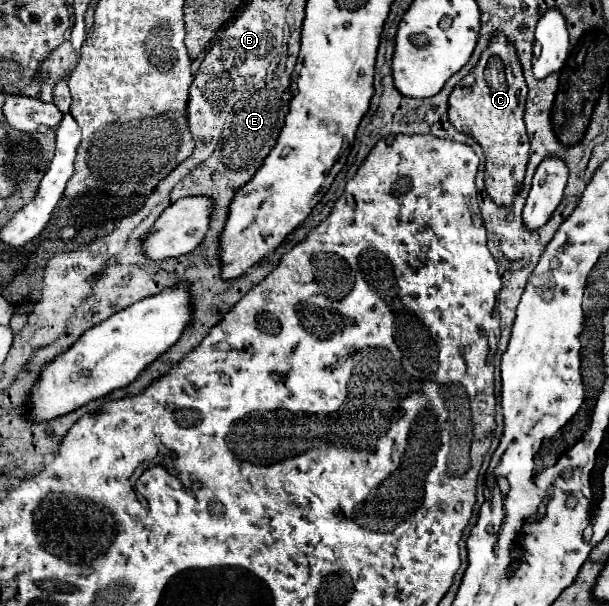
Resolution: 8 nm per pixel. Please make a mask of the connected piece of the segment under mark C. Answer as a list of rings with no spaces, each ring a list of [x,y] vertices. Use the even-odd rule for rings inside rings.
[[[502,32],[492,36],[488,48],[482,52],[478,64],[468,76],[464,76],[450,94],[448,118],[464,134],[472,136],[484,150],[486,156],[486,192],[496,204],[512,204],[520,192],[526,164],[528,164],[528,134],[524,126],[524,104],[526,104],[526,82],[522,66],[512,50],[512,42]]]

